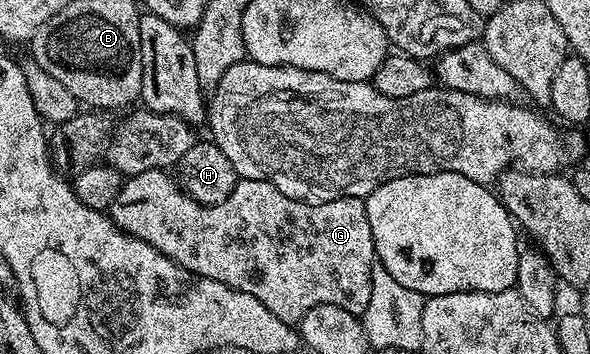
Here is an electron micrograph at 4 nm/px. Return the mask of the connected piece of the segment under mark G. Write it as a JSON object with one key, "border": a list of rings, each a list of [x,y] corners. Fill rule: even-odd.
{"border":[[[158,168],[157,170],[145,170],[145,174],[126,177],[117,198],[111,204],[109,215],[122,232],[129,233],[133,238],[141,238],[141,242],[153,246],[161,254],[175,260],[181,267],[193,274],[213,278],[217,282],[225,282],[225,286],[229,286],[233,290],[253,294],[253,298],[257,298],[257,302],[261,302],[261,306],[265,306],[269,310],[269,314],[281,318],[281,322],[292,326],[298,325],[300,318],[309,310],[313,310],[313,306],[321,306],[322,304],[341,306],[345,310],[349,310],[349,314],[362,317],[363,311],[369,306],[369,296],[373,294],[371,275],[373,274],[373,266],[377,263],[373,230],[369,230],[366,199],[357,196],[342,196],[336,200],[311,203],[306,200],[289,198],[285,194],[281,194],[281,190],[277,190],[277,186],[273,186],[264,180],[240,179],[224,204],[206,205],[197,203],[195,199],[187,195],[178,179],[170,171]]]}

